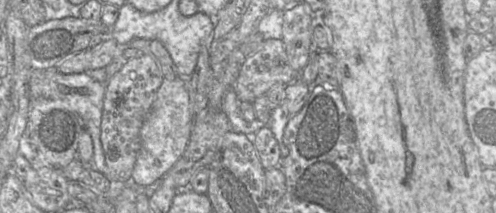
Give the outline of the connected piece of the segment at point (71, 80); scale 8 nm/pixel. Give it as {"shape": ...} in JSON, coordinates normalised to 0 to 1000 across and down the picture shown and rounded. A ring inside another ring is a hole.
{"shape":[[[111,319],[65,329],[58,376],[58,446],[63,465],[93,460],[125,469],[141,498],[141,516],[155,531],[169,573],[171,601],[188,671],[188,756],[183,793],[200,812],[214,812],[214,765],[204,681],[204,563],[212,451],[212,394],[218,385],[212,319],[190,324],[165,343],[127,347]]]}

